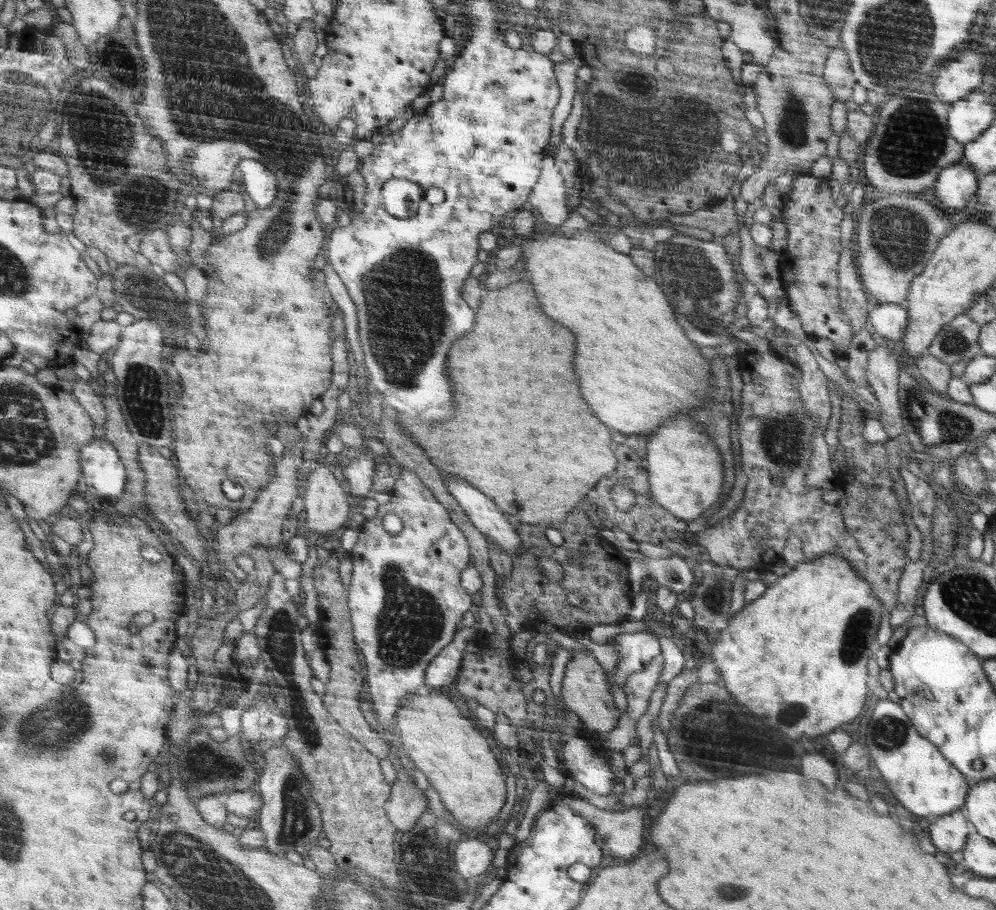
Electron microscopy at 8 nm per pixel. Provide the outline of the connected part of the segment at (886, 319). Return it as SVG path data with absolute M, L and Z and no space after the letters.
M874 303L867 315L867 322L874 327L874 330L884 338L888 338L890 343L901 340L904 336L908 322L908 311L905 303Z

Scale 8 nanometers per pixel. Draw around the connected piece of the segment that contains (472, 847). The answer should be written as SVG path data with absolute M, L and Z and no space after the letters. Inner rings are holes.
M476 838L459 841L455 848L456 872L465 879L482 874L496 864L497 849L492 842L484 843Z

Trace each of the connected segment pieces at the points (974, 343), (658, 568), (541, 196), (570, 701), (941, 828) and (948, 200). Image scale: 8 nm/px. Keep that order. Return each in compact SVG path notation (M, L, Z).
M966 313L960 314L945 324L927 348L926 354L948 365L956 364L964 358L973 359L980 352L980 331L980 324L976 324Z
M644 555L644 558L627 560L627 567L634 597L642 593L640 583L643 581L654 580L678 594L690 591L695 583L692 567L676 555L660 559Z
M553 154L544 159L543 174L539 183L531 192L528 202L540 212L540 218L547 222L554 230L558 230L568 218L566 209L566 185L564 177L555 165Z
M572 652L570 662L568 662L565 668L561 692L564 706L575 712L584 726L600 742L604 742L607 739L607 734L616 728L621 713L614 705L612 693L607 685L605 671L590 652Z
M961 809L948 816L936 817L934 820L936 822L927 828L934 846L940 852L956 852L966 846L973 828Z
M963 158L939 174L933 187L934 196L950 209L962 209L978 190L980 176Z

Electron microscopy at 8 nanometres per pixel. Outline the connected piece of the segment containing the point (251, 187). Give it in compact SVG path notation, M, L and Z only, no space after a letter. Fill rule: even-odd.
M254 159L241 160L239 168L246 194L258 208L270 207L278 195L278 180L275 173Z

